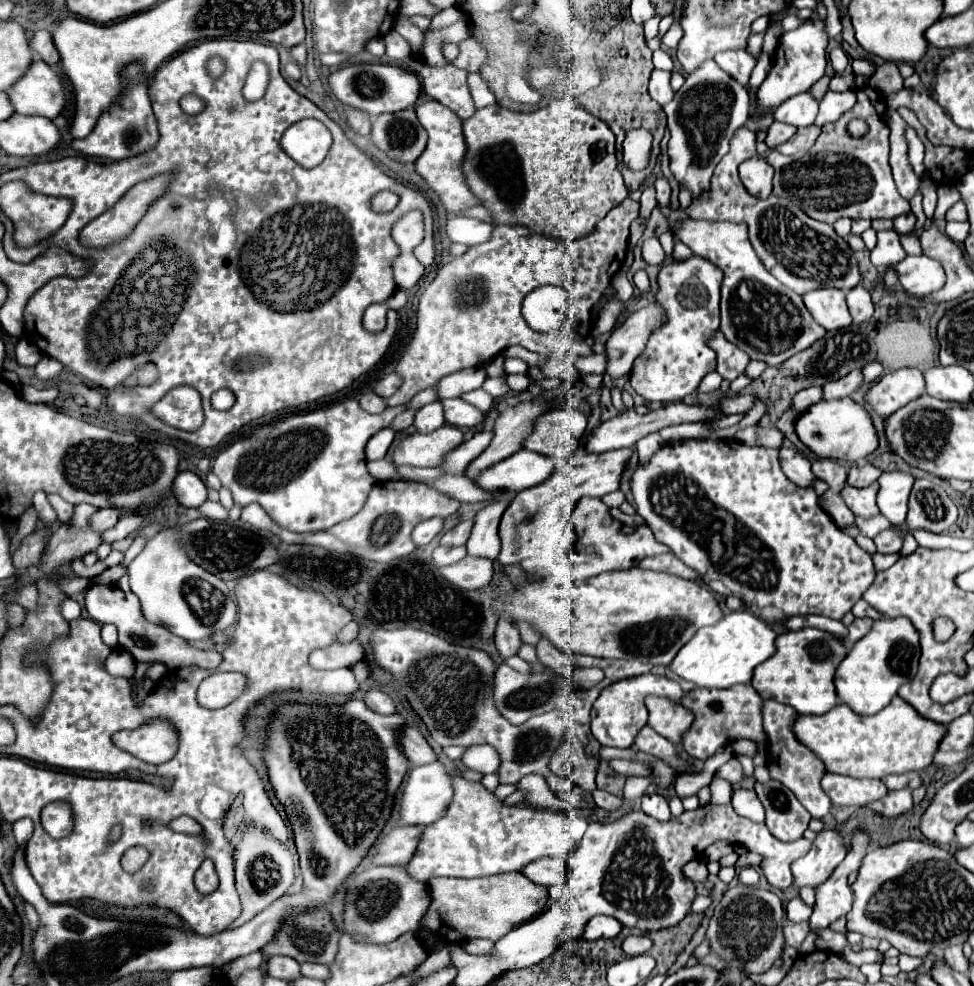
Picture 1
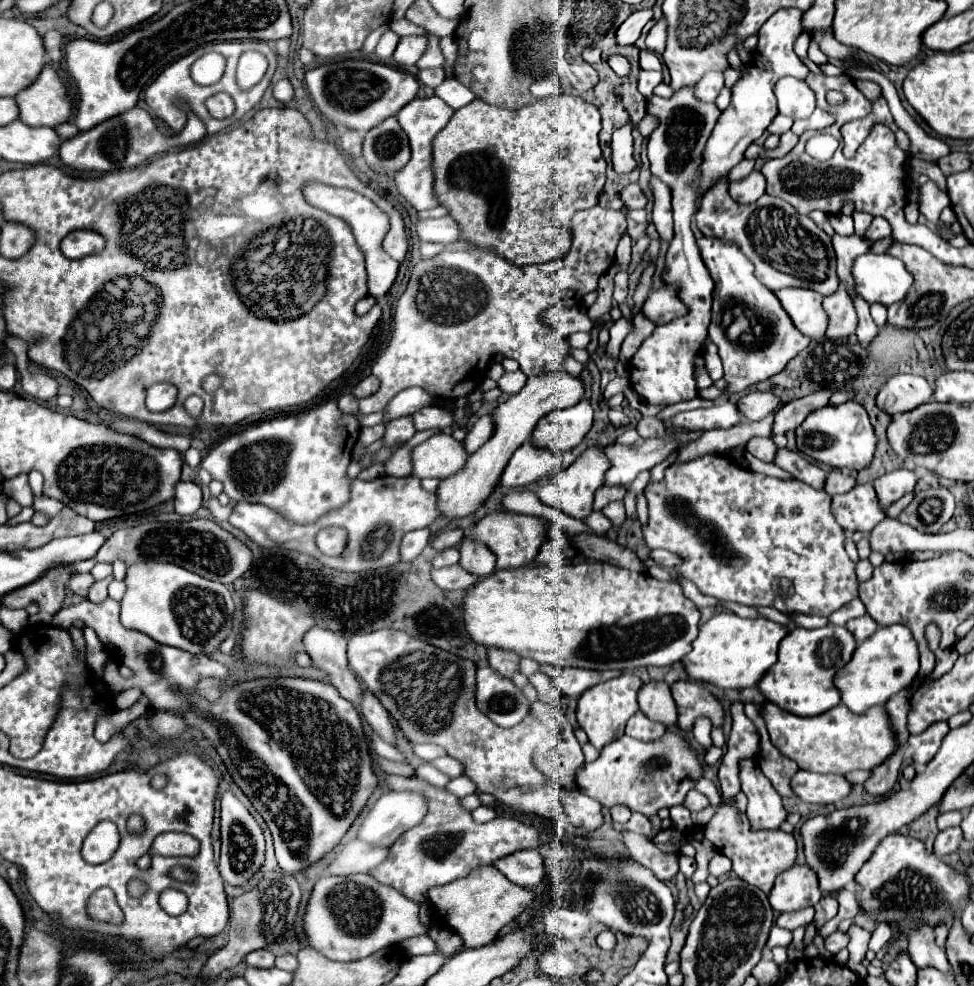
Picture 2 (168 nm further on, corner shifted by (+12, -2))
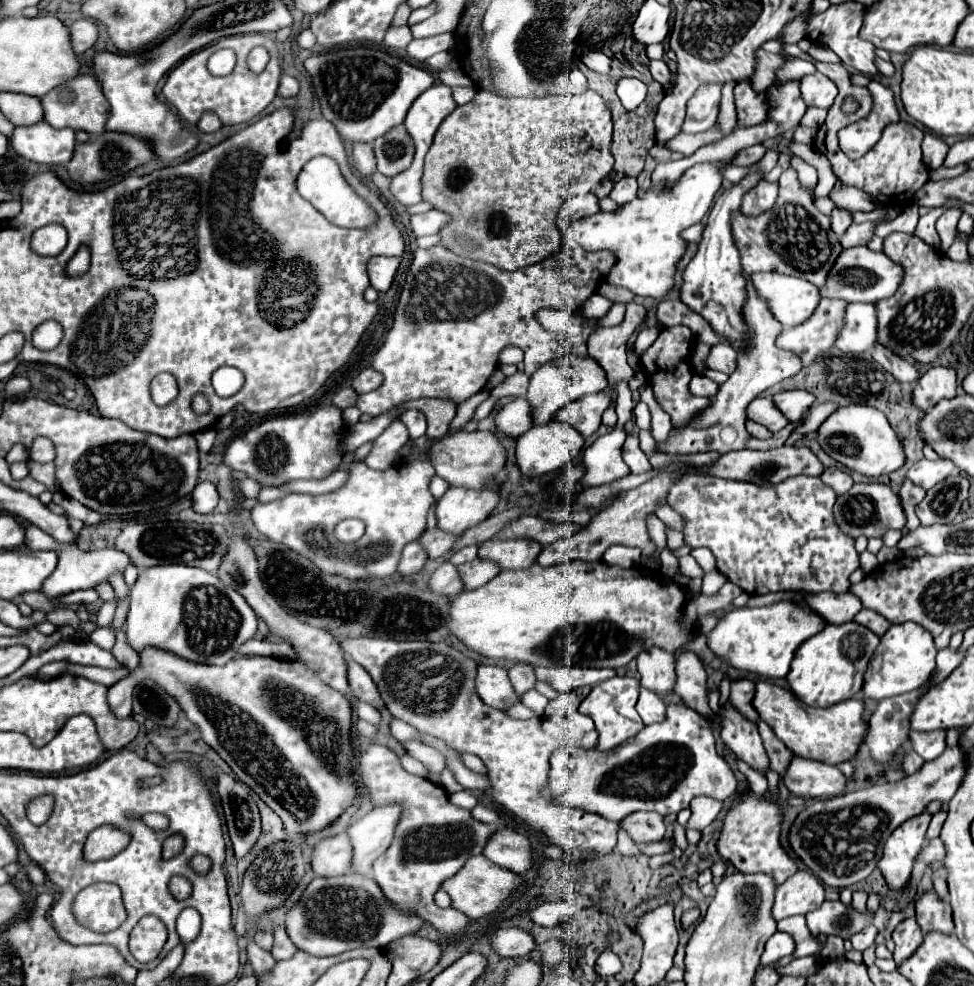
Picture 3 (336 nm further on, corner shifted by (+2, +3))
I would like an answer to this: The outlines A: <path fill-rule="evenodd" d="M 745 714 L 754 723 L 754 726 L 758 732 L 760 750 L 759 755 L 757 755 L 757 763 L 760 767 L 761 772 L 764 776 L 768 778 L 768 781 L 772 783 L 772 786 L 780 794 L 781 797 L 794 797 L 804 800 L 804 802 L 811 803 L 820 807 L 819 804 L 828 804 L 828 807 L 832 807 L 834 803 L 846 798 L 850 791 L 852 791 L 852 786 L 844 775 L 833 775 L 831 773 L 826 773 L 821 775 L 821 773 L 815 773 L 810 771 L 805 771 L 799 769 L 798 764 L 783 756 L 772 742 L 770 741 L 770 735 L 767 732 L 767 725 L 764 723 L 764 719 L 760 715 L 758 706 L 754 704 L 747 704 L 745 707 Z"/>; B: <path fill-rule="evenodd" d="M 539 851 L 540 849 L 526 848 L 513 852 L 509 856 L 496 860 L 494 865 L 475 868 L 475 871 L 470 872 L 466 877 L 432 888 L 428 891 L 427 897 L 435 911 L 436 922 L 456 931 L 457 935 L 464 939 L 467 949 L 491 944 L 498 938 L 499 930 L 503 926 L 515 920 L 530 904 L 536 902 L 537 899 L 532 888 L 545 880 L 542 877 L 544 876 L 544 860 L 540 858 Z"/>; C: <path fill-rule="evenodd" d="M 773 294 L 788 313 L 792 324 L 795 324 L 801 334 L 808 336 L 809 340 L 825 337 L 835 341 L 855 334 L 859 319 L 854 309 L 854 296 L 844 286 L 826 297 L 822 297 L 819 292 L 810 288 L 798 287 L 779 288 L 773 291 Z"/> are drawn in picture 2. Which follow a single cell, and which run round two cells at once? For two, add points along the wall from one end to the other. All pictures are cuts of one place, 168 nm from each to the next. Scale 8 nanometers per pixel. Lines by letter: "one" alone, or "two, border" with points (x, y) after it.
A: two, border (799, 769), (790, 779), (791, 791), (795, 795)
B: two, border (493, 866), (512, 882), (531, 890)
C: two, border (823, 297), (822, 306), (827, 316), (827, 324), (824, 330), (825, 336)

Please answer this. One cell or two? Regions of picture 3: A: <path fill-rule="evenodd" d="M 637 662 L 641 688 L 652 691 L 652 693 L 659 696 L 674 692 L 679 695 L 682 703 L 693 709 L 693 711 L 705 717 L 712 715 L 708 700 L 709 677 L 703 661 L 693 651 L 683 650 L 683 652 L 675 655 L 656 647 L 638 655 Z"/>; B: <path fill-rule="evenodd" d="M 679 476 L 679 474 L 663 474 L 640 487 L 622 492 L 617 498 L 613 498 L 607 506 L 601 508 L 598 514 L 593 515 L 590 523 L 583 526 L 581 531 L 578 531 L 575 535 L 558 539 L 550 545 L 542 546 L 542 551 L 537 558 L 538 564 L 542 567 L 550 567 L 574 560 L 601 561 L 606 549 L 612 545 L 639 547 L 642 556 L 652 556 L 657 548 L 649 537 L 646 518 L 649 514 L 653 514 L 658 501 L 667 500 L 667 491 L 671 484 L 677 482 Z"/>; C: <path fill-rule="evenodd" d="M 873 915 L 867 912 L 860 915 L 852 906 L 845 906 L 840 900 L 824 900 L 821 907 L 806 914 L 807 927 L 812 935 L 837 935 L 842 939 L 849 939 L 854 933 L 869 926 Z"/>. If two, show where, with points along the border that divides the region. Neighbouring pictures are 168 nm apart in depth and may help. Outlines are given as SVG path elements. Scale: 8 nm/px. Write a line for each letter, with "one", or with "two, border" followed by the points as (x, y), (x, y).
A: two, border (676, 655), (676, 682), (673, 691)
B: one
C: one

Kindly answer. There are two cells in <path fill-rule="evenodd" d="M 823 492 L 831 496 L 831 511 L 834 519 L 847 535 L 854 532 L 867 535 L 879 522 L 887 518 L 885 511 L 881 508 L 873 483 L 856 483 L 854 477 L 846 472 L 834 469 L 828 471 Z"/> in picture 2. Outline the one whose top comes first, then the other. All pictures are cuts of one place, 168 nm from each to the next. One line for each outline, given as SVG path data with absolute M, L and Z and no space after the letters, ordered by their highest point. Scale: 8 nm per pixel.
M831 469L826 475L824 481L824 491L831 497L837 494L845 494L856 487L857 483L854 477L846 472L840 472L840 470Z
M857 483L849 492L831 497L831 511L847 535L854 532L867 535L887 518L873 483Z

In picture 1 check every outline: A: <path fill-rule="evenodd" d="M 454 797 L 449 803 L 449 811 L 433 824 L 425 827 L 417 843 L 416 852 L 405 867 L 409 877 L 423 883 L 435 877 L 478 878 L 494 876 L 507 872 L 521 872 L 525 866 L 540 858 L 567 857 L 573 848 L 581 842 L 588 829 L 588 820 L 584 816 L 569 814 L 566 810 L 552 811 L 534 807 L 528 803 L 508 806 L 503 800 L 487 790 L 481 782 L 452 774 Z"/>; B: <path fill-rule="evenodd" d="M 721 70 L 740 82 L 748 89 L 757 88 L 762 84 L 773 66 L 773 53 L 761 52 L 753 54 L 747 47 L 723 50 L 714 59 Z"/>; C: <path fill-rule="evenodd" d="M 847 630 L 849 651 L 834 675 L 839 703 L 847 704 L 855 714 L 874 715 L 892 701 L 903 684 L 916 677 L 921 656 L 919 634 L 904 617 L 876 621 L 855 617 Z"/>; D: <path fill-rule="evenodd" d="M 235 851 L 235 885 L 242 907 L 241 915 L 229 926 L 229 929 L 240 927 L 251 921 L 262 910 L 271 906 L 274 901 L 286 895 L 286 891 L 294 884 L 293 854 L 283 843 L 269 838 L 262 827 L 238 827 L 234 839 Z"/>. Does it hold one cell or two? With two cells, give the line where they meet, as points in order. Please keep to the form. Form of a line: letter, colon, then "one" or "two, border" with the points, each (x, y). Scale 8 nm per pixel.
A: one
B: two, border (758, 54), (752, 70), (747, 85)
C: two, border (873, 621), (864, 635), (849, 646)
D: one

